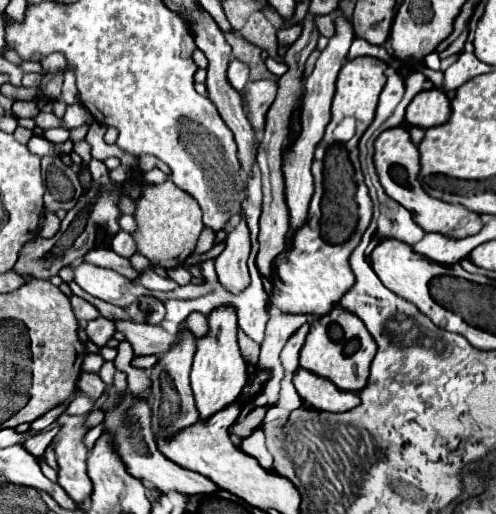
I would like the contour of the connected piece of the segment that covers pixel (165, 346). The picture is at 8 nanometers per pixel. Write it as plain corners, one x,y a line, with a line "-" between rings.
116,321
118,331
126,333
128,343
134,349
134,357
144,355
164,355
172,345
178,343
176,335
170,335
160,325
144,325
132,321

